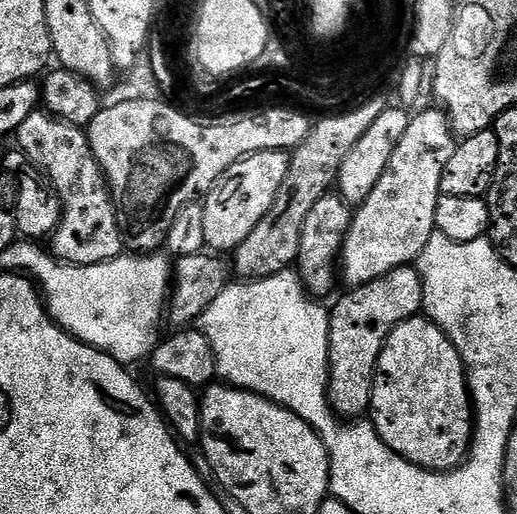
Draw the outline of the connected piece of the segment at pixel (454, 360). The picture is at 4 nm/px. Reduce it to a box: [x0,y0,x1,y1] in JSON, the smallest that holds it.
[369,318,474,470]

